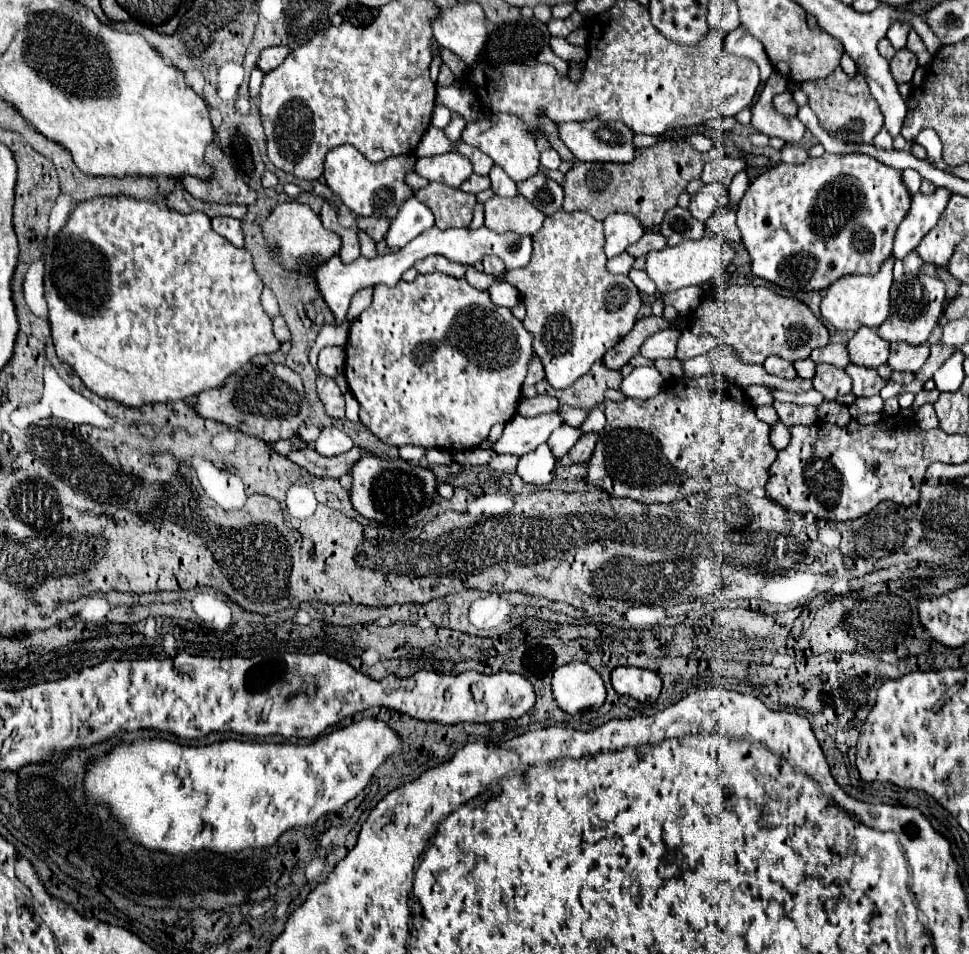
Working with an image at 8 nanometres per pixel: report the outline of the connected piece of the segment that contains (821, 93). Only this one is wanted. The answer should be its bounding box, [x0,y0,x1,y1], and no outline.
[801,68,883,144]

